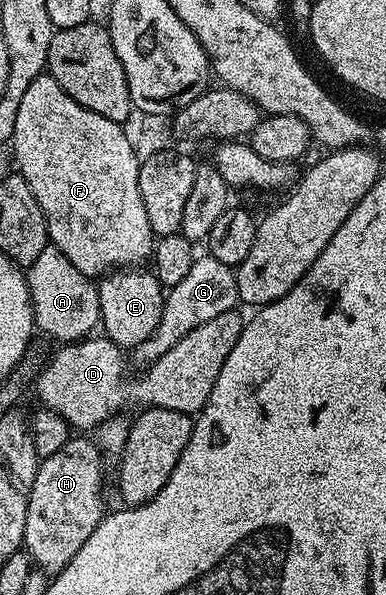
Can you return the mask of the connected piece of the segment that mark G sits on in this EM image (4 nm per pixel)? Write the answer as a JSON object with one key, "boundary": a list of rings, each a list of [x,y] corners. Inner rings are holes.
{"boundary":[[[211,256],[197,257],[190,273],[165,293],[162,320],[158,320],[158,328],[154,328],[154,332],[150,332],[150,336],[146,336],[146,340],[134,348],[137,360],[140,364],[147,364],[158,356],[166,356],[166,352],[170,352],[170,348],[174,348],[174,344],[186,336],[186,332],[198,328],[198,324],[206,324],[206,320],[214,320],[214,316],[222,312],[236,310],[237,306],[235,269]]]}

